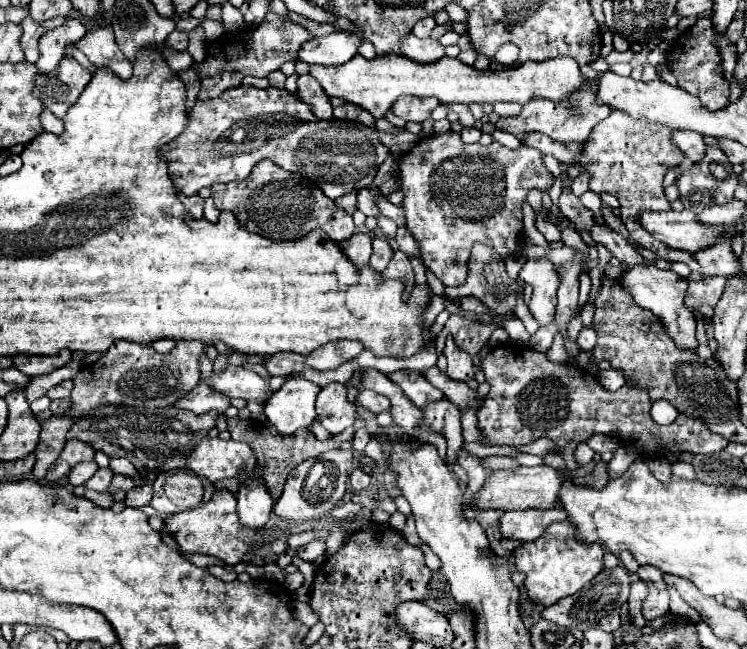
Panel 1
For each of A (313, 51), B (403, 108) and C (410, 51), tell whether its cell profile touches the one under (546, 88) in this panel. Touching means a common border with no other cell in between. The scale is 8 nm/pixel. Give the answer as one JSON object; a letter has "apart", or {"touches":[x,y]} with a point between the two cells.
{"A":{"touches":[335,66]},"B":{"touches":[416,96]},"C":{"touches":[421,62]}}

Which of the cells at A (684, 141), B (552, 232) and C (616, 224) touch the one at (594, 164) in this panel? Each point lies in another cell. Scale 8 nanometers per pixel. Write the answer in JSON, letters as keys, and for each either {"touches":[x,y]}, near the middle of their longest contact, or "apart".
{"A":{"touches":[673,145]},"B":"apart","C":{"touches":[625,226]}}

